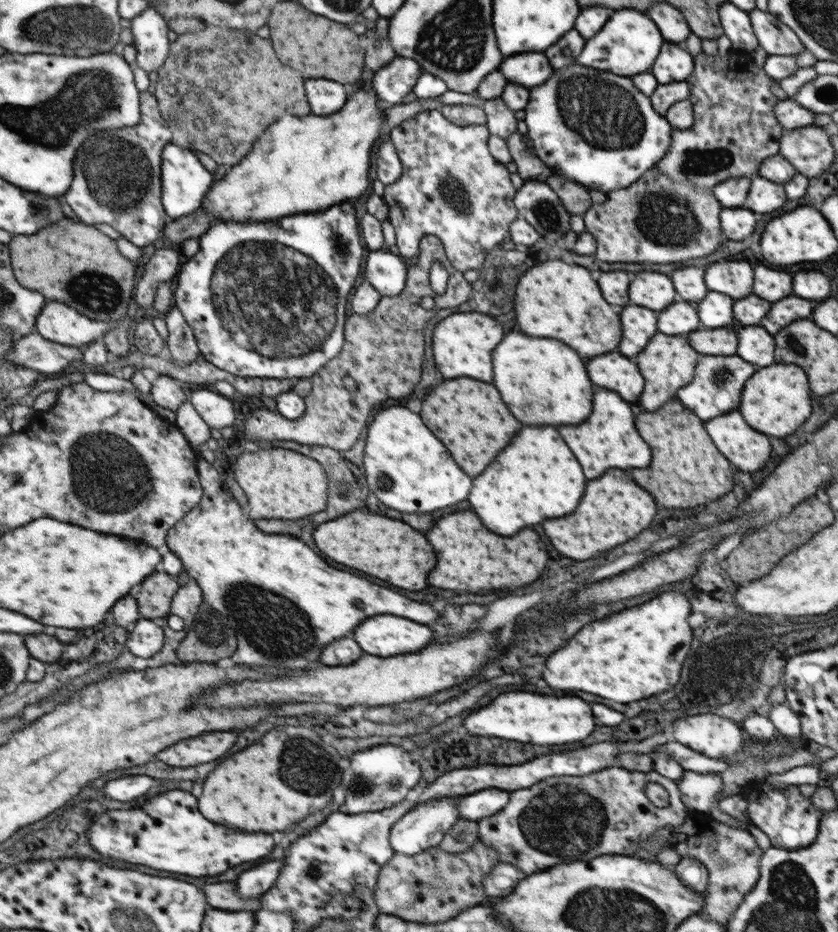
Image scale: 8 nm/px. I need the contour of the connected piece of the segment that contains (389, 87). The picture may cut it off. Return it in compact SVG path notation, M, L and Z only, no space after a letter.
M397 56L384 68L375 71L371 88L380 101L402 103L402 98L413 91L422 72L424 71L415 60Z

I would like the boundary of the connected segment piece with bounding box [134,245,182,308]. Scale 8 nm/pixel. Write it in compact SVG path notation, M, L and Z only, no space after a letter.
M158 246L154 255L144 266L144 274L140 278L134 298L140 307L150 308L154 302L157 288L161 282L176 278L179 273L180 256L175 249Z

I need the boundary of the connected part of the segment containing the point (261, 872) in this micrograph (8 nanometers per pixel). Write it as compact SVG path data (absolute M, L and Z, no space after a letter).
M278 856L274 862L266 862L266 864L260 864L258 868L246 870L236 880L237 889L240 892L239 895L244 900L248 900L268 892L268 889L272 888L274 883L279 879L284 865L282 858Z

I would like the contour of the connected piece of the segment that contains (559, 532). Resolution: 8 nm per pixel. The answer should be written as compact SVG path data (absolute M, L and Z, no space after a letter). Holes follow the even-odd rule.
M610 470L598 480L588 482L576 512L564 516L562 520L556 520L556 522L564 522L564 528L558 526L554 528L554 520L546 520L544 530L560 554L572 560L588 560L622 542L628 542L644 528L648 528L654 516L656 516L656 504L652 496L646 490L642 490L634 480L630 480L622 470ZM568 518L578 518L578 520L568 520Z

